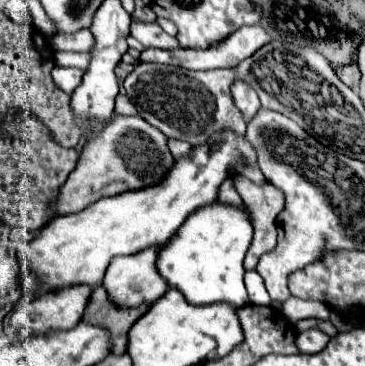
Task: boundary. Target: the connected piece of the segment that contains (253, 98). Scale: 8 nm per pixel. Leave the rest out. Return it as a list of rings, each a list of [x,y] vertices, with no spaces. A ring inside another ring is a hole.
[[[241,81],[233,83],[231,95],[233,95],[235,107],[241,111],[241,115],[245,117],[245,121],[249,121],[257,113],[257,109],[261,107],[257,93],[247,83],[241,83]]]

